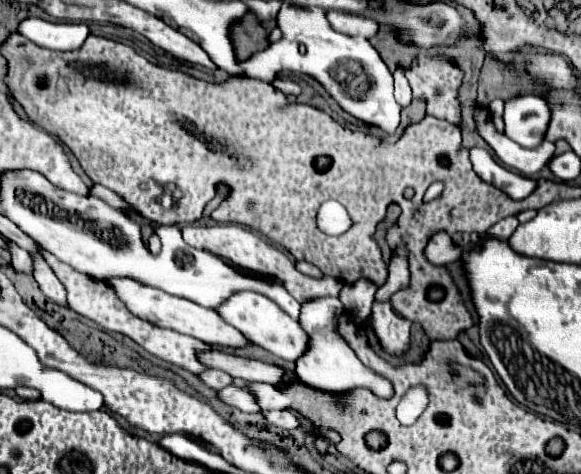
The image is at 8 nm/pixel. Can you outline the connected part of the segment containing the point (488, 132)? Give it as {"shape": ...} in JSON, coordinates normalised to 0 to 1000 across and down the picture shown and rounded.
{"shape":[[[831,228],[814,232],[814,253],[818,253],[824,287],[849,312],[849,321],[855,325],[864,346],[883,361],[904,371],[917,371],[954,327],[955,304],[945,304],[940,293],[931,300],[928,312],[900,312],[886,304],[869,283],[855,278],[845,245],[838,245],[838,232]]]}

